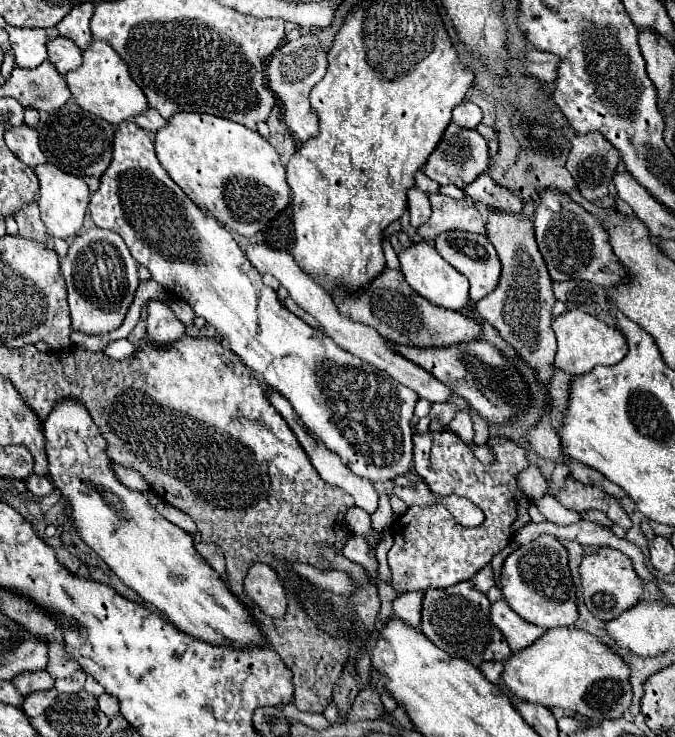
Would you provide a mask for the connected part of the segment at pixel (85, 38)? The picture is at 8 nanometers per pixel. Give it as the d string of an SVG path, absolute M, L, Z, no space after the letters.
M85 2L77 8L73 8L59 24L57 30L61 36L73 40L81 50L87 48L91 42L91 30L89 30L89 20L93 16L93 4Z

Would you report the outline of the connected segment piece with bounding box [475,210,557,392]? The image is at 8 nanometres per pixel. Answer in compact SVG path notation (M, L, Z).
M489 210L489 220L485 228L491 244L499 254L503 272L497 288L483 300L475 302L475 310L479 318L489 322L499 332L499 336L517 352L519 360L535 370L535 378L539 380L543 390L549 392L549 384L555 374L553 362L557 352L557 340L551 328L551 310L555 304L555 296L551 290L547 266L535 244L533 222L527 220L523 214L513 218L511 214Z

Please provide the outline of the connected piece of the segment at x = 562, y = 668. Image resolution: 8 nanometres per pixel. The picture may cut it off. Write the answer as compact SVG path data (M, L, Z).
M553 628L547 630L533 646L527 646L525 650L513 652L513 658L505 660L503 668L503 682L511 690L513 696L517 696L523 702L535 702L545 708L561 706L569 708L577 714L589 716L591 720L605 720L605 718L621 718L623 712L631 706L631 686L629 686L629 666L623 662L619 654L615 654L609 646L599 642L589 632L577 630L577 628Z

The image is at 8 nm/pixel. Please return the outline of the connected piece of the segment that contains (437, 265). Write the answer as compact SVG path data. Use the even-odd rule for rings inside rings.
M425 240L413 242L409 248L403 248L397 254L397 258L401 262L401 272L407 280L407 284L417 294L421 294L423 298L433 302L435 306L449 308L449 310L461 310L469 304L469 282L467 282L467 278L463 274L459 274L447 260L443 260L433 244L429 244Z

